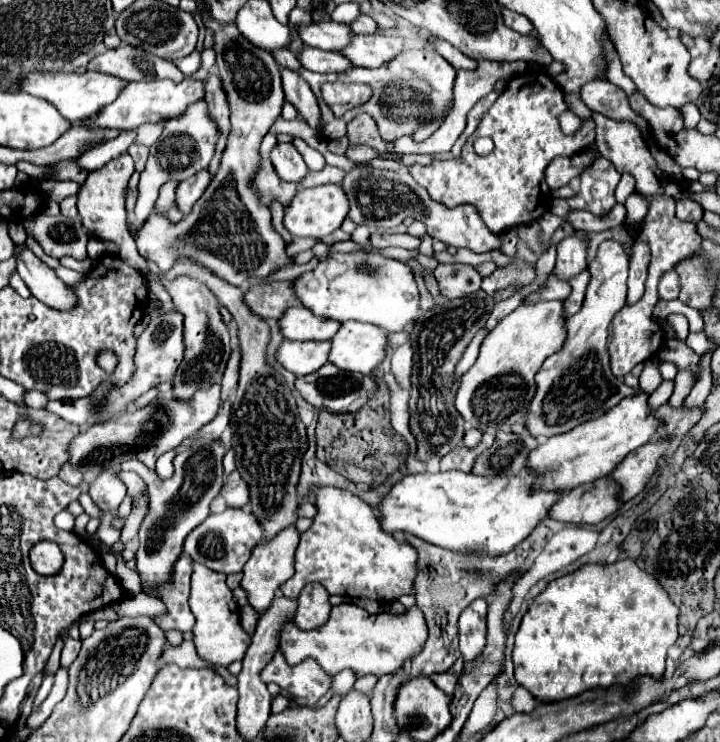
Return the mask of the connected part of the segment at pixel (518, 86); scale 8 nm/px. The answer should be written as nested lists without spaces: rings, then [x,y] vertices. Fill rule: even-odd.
[[[546,71],[518,75],[484,113],[478,129],[462,147],[460,157],[450,161],[434,161],[428,167],[414,163],[408,173],[416,179],[416,183],[426,187],[434,201],[440,201],[448,207],[456,207],[460,203],[476,205],[486,226],[496,233],[538,221],[546,211],[550,211],[552,203],[552,195],[544,181],[546,165],[554,157],[572,157],[594,143],[596,125],[592,119],[582,119],[582,125],[574,135],[562,133],[558,117],[564,111],[568,111],[564,93]],[[480,135],[490,135],[496,145],[488,157],[478,157],[472,149],[472,143]]]

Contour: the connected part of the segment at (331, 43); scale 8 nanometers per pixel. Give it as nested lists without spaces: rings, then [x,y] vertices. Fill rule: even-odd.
[[[312,21],[310,25],[298,25],[298,35],[304,45],[338,51],[340,47],[344,47],[344,43],[348,43],[352,31],[348,25],[336,21]]]

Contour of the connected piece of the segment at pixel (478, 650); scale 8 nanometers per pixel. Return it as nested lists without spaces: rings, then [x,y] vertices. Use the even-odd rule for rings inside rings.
[[[476,599],[472,605],[468,605],[458,623],[460,631],[460,653],[464,661],[474,661],[482,655],[486,647],[486,601]]]

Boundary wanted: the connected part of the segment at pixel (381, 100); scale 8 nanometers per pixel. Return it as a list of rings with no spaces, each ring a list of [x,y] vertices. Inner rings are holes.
[[[428,49],[404,51],[404,53],[396,55],[392,61],[388,61],[388,63],[376,67],[376,69],[356,67],[356,69],[350,69],[350,71],[346,71],[342,75],[340,73],[320,75],[320,73],[310,73],[306,69],[298,69],[298,73],[312,87],[314,95],[318,97],[318,103],[320,103],[324,119],[328,119],[326,135],[324,135],[326,139],[342,137],[346,133],[346,125],[356,117],[356,113],[346,113],[342,117],[336,117],[322,101],[322,95],[320,95],[322,83],[326,83],[326,81],[340,81],[344,77],[348,81],[354,81],[354,83],[370,83],[374,87],[376,101],[374,101],[374,107],[362,107],[362,111],[370,113],[376,119],[380,135],[386,141],[394,141],[394,139],[398,139],[402,135],[408,135],[408,133],[412,133],[418,127],[418,123],[436,117],[444,109],[444,105],[450,101],[450,97],[452,97],[454,75],[456,75],[456,71],[450,69],[450,63],[444,57],[440,57],[436,51],[428,51]]]

